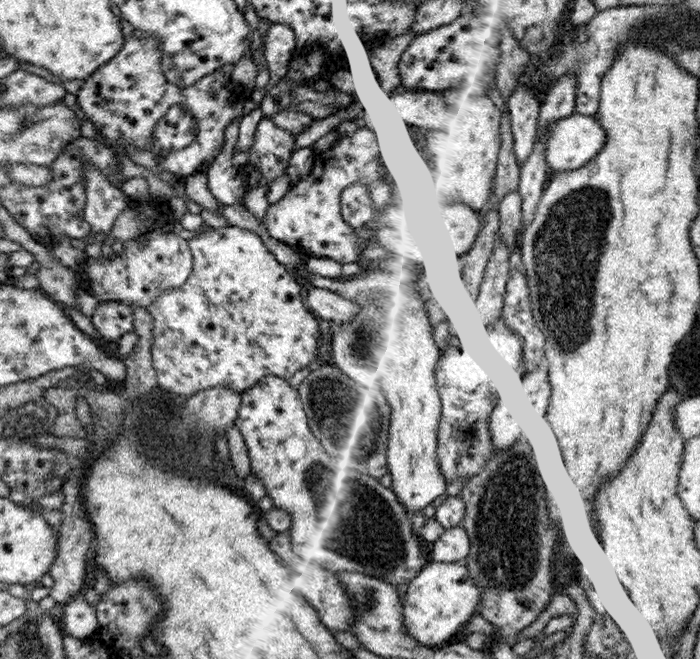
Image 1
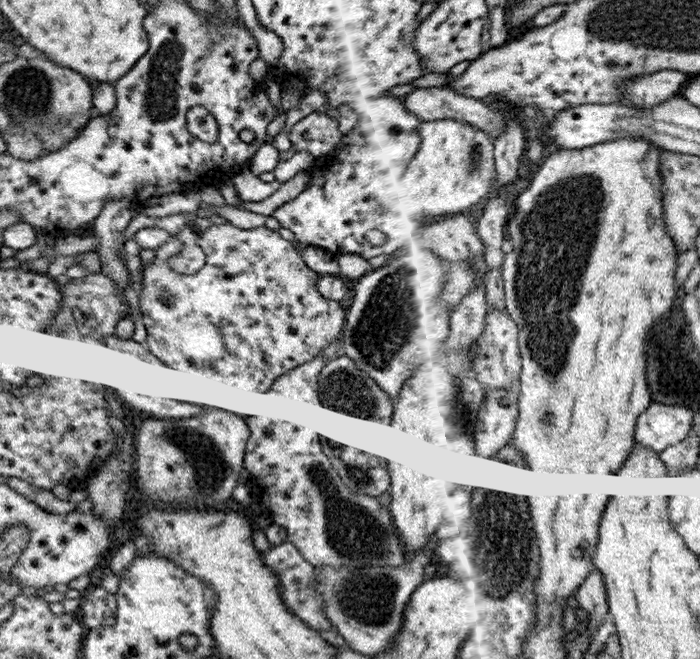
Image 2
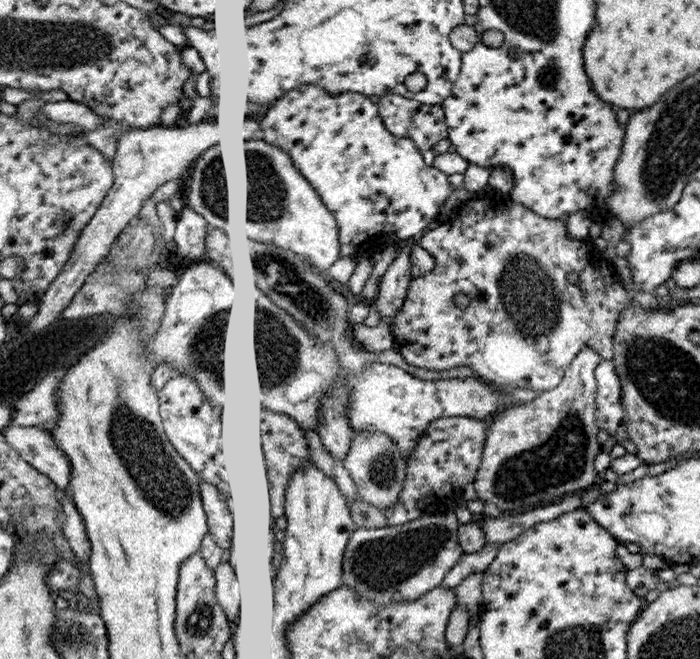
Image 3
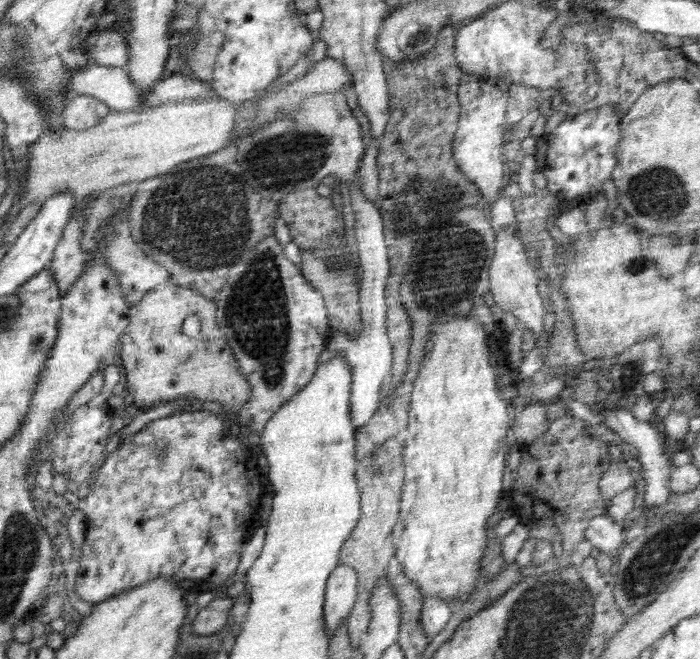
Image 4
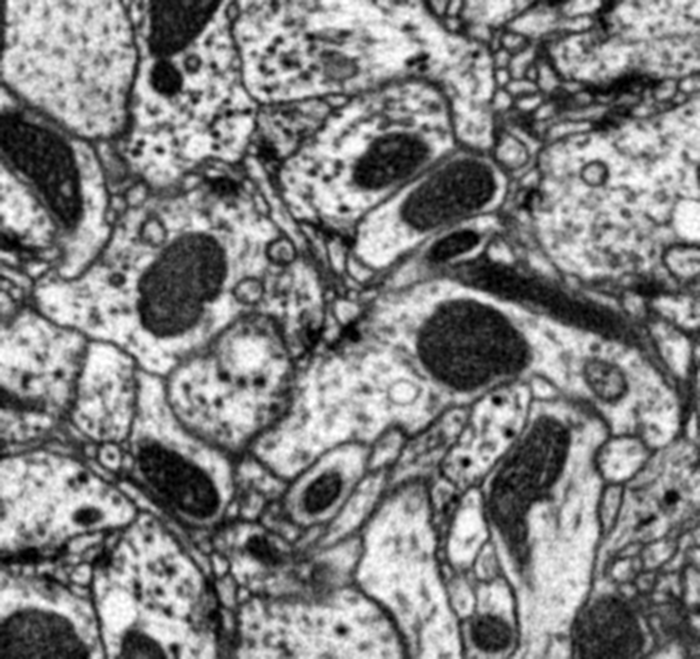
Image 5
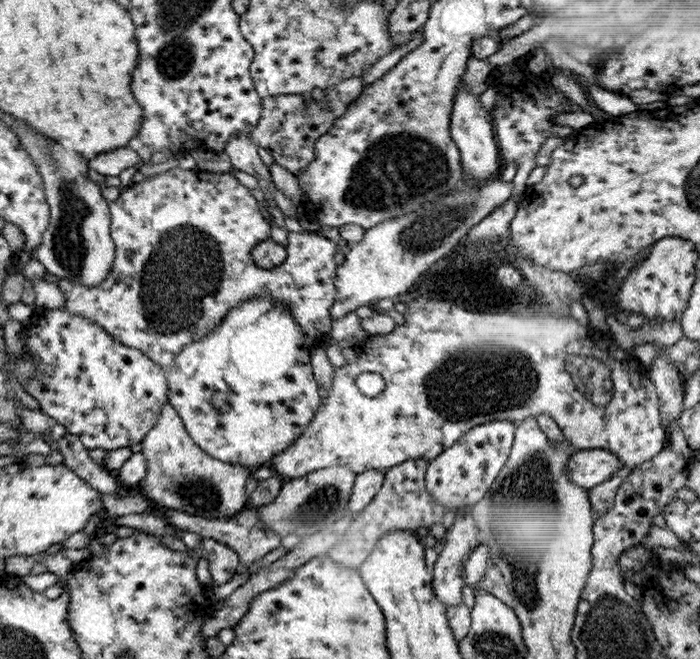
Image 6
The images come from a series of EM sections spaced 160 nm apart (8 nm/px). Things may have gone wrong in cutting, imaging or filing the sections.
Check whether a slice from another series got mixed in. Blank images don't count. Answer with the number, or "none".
4

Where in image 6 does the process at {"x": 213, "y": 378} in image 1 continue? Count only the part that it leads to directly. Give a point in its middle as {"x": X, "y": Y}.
{"x": 181, "y": 242}

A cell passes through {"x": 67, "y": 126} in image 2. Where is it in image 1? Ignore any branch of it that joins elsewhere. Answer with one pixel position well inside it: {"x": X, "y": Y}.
{"x": 20, "y": 87}

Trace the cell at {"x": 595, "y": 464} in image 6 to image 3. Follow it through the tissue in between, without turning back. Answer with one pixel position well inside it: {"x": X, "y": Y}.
{"x": 37, "y": 448}

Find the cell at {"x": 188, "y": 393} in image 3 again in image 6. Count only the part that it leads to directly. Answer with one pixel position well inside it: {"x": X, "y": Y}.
{"x": 460, "y": 476}

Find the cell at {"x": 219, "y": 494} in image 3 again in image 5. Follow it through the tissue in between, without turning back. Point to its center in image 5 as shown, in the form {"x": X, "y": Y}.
{"x": 468, "y": 531}

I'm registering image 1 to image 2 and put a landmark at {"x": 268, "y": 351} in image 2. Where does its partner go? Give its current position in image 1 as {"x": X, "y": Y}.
{"x": 251, "y": 357}

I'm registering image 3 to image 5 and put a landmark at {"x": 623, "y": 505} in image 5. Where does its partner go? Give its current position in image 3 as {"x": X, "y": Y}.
{"x": 60, "y": 506}

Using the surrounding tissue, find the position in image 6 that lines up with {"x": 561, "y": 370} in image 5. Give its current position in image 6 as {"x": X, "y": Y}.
{"x": 552, "y": 382}

